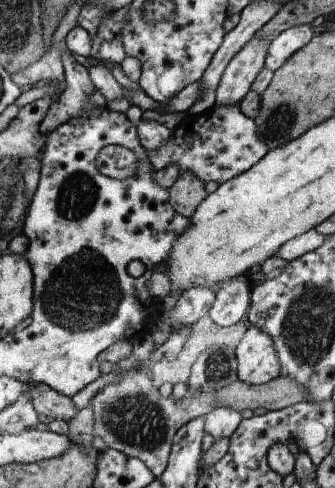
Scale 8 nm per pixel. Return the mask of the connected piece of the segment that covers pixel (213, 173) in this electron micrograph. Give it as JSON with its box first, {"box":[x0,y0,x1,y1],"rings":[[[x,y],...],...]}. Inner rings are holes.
{"box":[148,103,267,185],"rings":[[[216,103],[200,114],[188,112],[174,128],[171,140],[156,151],[148,151],[149,160],[156,171],[176,164],[181,172],[191,171],[204,184],[212,181],[220,185],[237,175],[243,175],[267,155],[267,146],[259,140],[254,121],[243,116],[236,105]]]}

